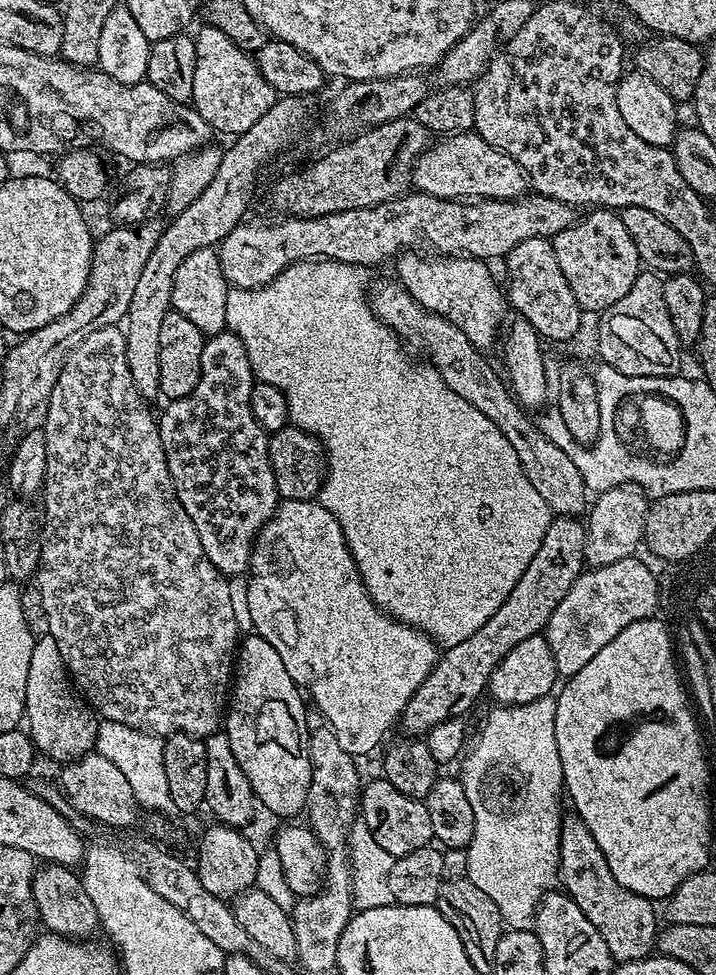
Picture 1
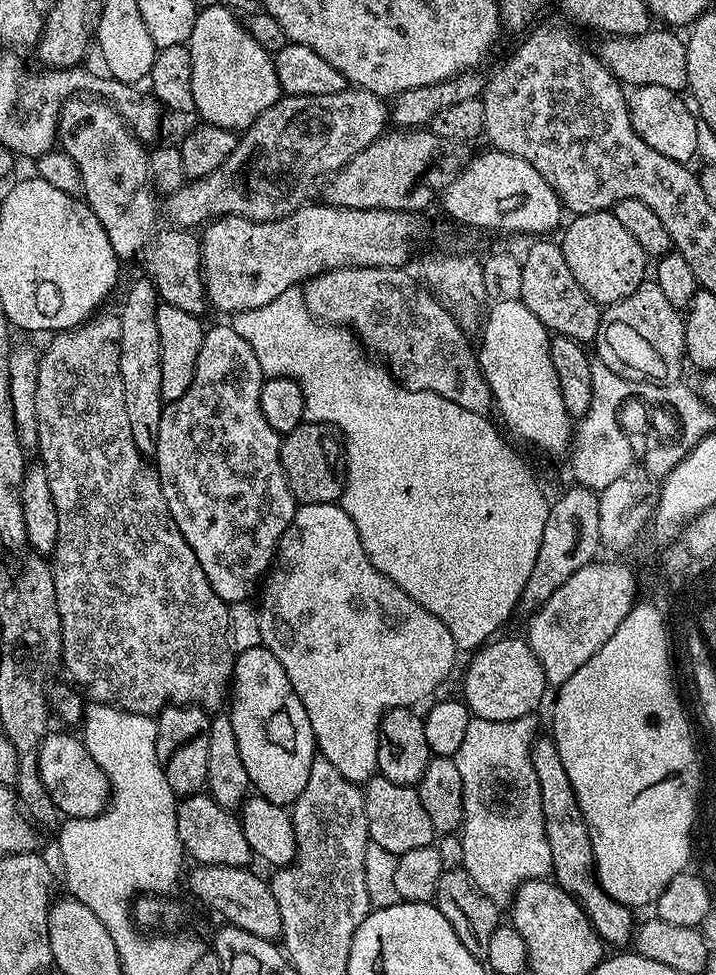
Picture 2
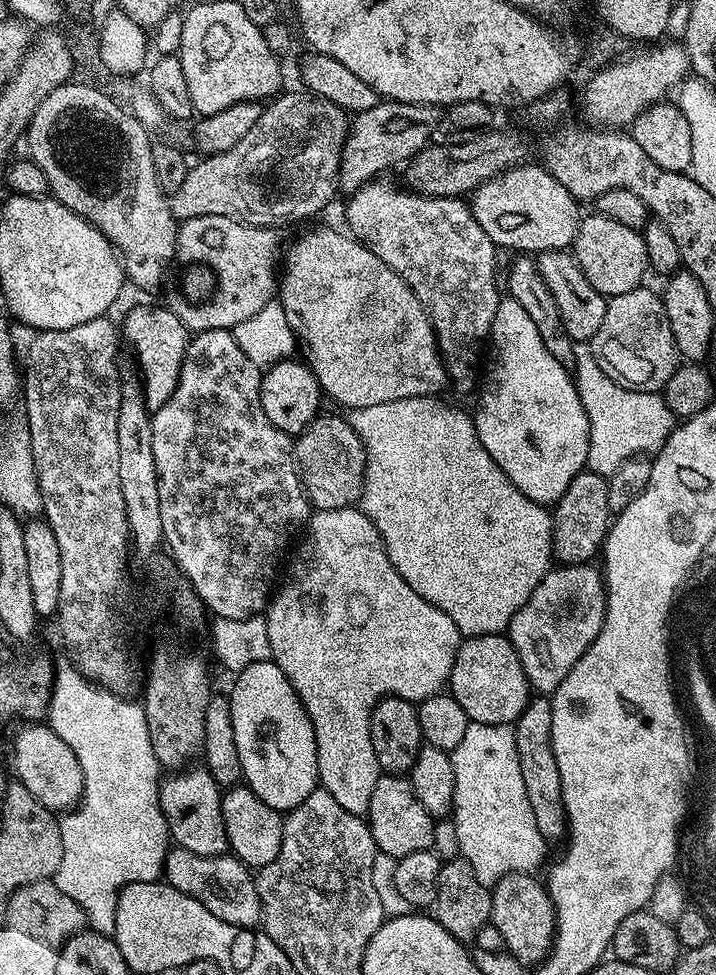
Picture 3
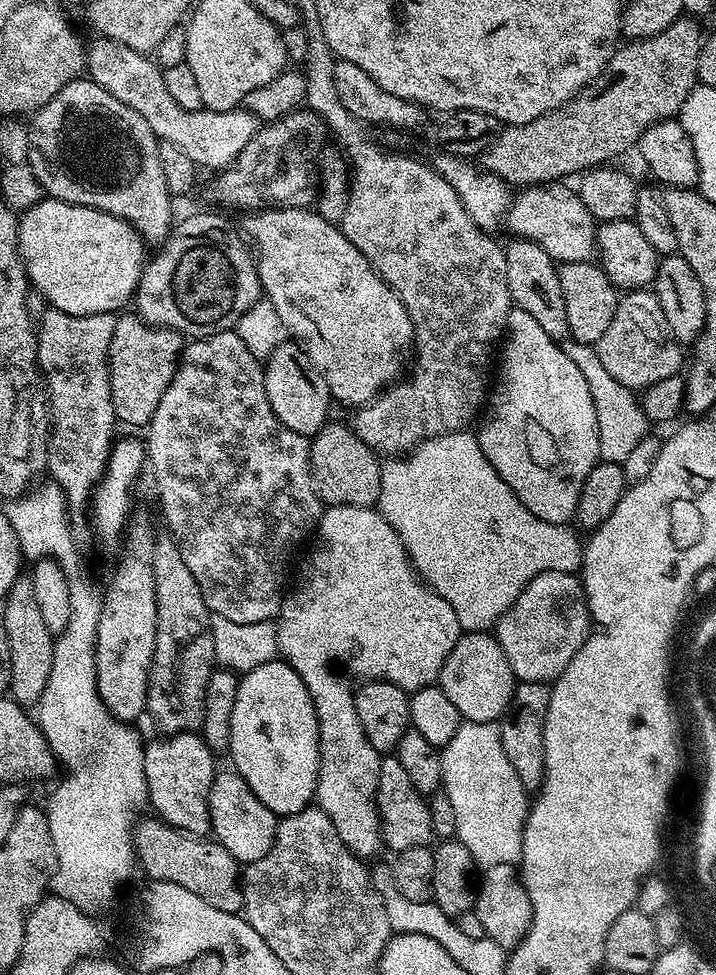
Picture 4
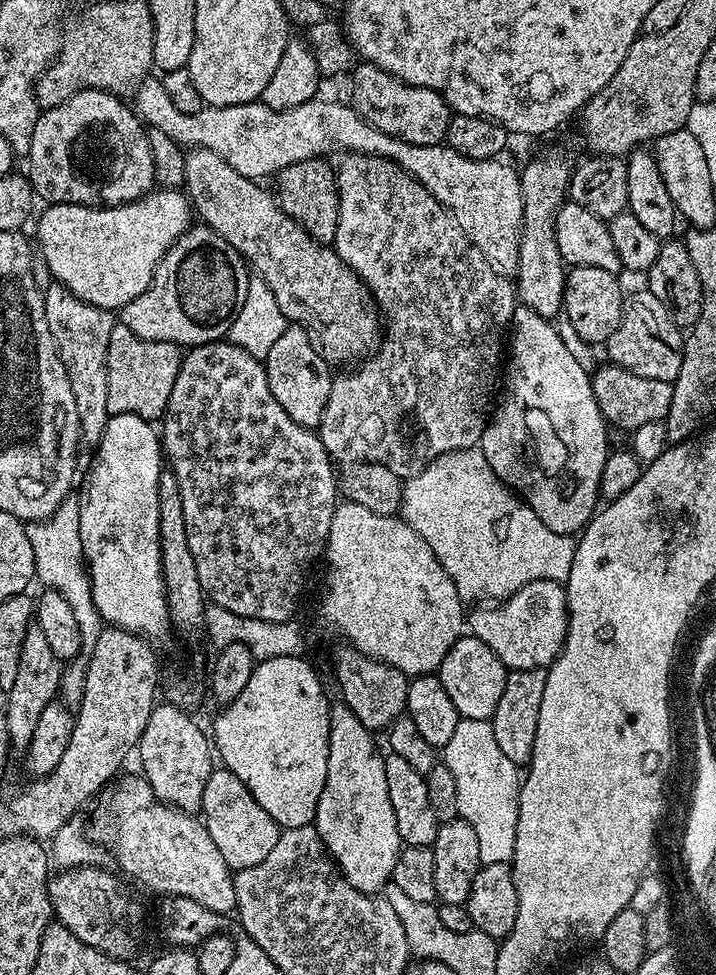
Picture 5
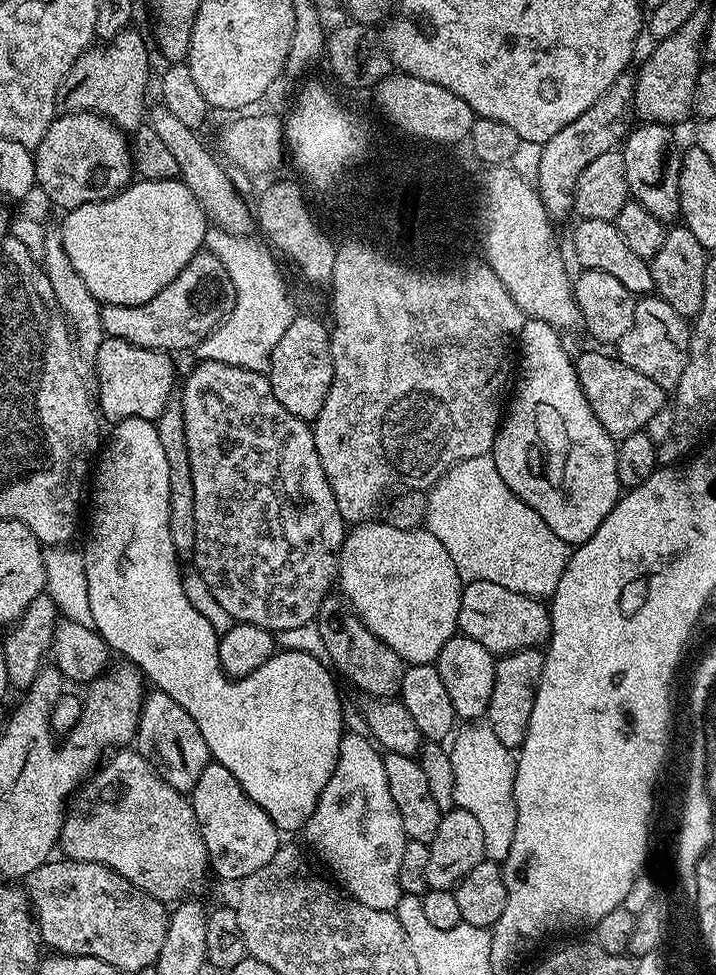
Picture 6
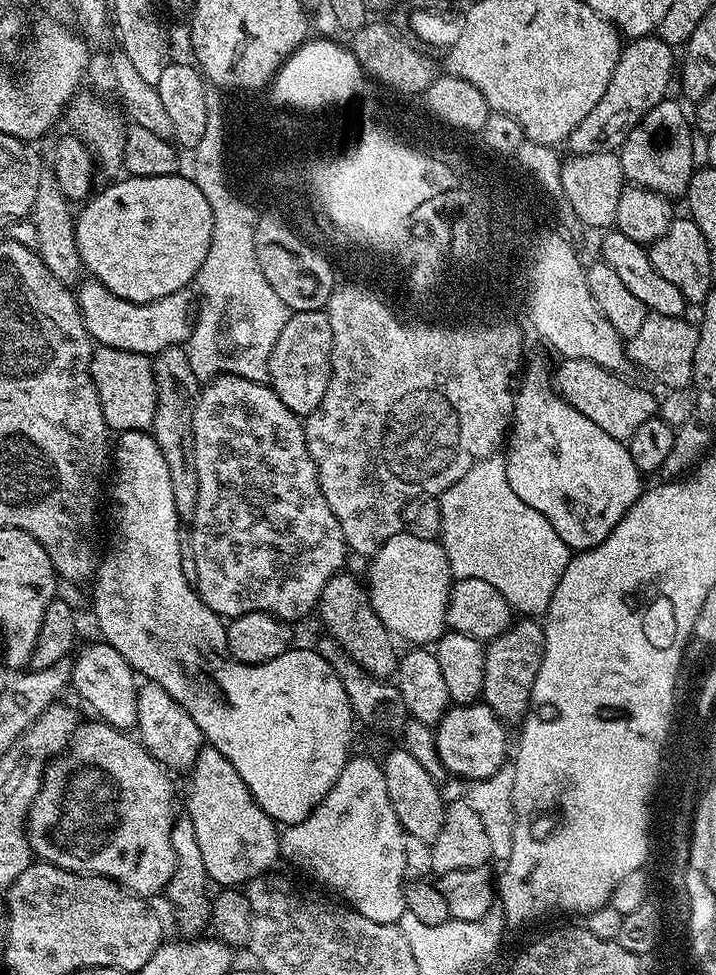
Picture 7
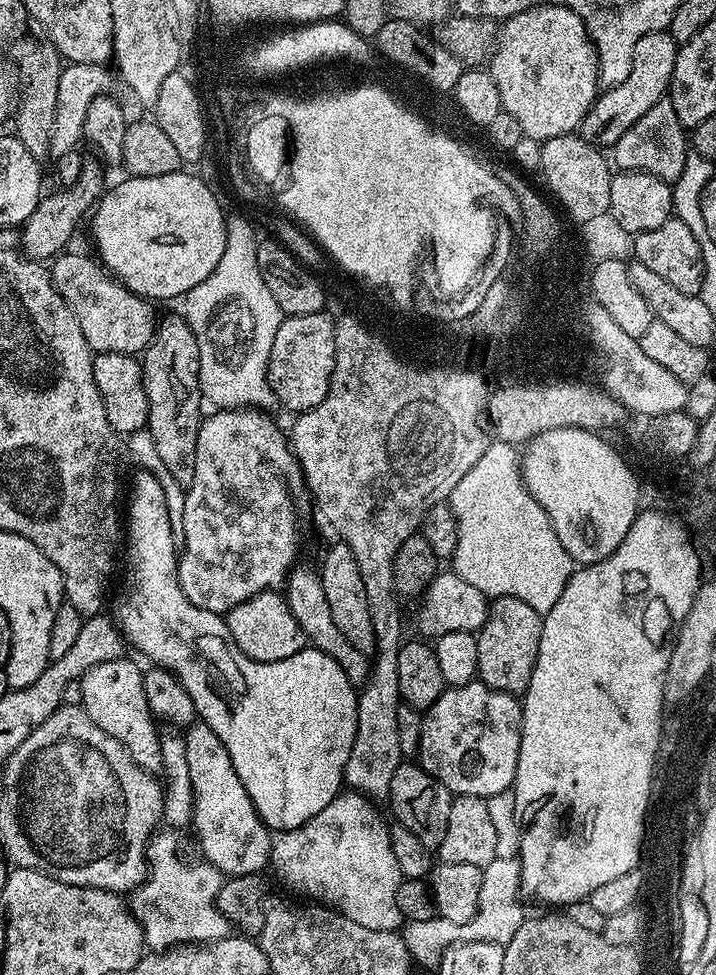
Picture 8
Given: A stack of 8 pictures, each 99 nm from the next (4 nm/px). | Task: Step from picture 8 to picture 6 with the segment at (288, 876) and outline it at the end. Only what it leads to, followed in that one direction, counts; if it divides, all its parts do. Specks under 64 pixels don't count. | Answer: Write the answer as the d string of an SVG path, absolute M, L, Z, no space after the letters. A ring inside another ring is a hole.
M345 731L338 746L338 766L334 766L334 774L330 774L330 782L326 782L326 790L322 790L318 806L314 806L314 814L310 814L304 824L302 836L328 863L331 875L339 881L343 891L362 902L362 906L391 912L402 895L400 867L409 838L402 826L402 814L398 814L398 806L394 806L390 782L386 782L381 749L360 732Z

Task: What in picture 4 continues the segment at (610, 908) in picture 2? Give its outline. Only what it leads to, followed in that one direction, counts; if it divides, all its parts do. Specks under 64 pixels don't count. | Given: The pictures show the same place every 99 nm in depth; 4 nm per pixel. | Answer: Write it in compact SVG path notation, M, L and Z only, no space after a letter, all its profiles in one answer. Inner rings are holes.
M519 681L510 706L498 721L502 734L502 750L506 750L506 758L510 758L510 766L518 770L518 778L525 792L529 794L535 793L544 782L544 767L546 766L544 727L551 693L551 687L548 684Z

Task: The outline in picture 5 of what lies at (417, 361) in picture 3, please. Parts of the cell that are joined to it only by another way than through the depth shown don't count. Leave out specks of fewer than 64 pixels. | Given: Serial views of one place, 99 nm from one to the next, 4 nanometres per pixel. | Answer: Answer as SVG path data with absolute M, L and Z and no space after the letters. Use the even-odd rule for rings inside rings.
M193 148L186 155L186 178L184 179L183 191L186 193L197 217L200 216L205 225L213 228L222 238L226 238L226 242L230 242L230 246L234 246L234 250L238 250L240 255L251 266L255 275L261 276L266 282L266 286L270 286L270 290L274 290L274 299L278 302L278 308L282 310L282 314L293 325L305 328L312 335L313 341L317 348L320 349L321 356L328 361L329 365L344 364L340 366L348 366L353 362L359 362L369 354L376 351L382 339L382 316L378 311L378 305L372 298L372 293L368 291L368 287L360 280L360 275L350 266L346 266L346 262L342 262L342 258L336 252L335 247L320 244L312 239L312 236L300 223L294 218L290 218L290 214L286 214L280 209L280 202L276 199L271 191L268 192L255 180L246 178L242 174L238 174L238 170L234 170L234 166L230 166L230 162L226 162L226 158L222 158L218 154L214 154L214 150L206 150L205 148Z

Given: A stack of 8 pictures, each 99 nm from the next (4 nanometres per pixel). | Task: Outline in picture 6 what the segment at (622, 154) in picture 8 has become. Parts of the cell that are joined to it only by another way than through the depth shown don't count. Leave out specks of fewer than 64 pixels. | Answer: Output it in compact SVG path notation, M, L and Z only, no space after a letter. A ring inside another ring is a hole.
M640 122L622 141L622 151L626 162L626 182L631 199L637 204L646 206L646 210L650 210L650 214L654 214L654 218L661 220L665 226L680 220L678 174L681 153L676 152L672 132L673 129L666 124Z

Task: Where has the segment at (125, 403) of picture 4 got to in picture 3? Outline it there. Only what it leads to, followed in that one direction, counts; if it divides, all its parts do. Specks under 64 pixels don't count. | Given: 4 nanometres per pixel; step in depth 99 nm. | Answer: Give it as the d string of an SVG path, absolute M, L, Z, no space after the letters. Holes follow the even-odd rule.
M140 304L125 314L124 324L122 320L122 336L127 343L128 340L132 343L132 348L136 351L144 400L148 403L149 409L162 407L170 398L170 394L174 394L180 381L190 339L187 325L171 307L159 308L156 304Z

